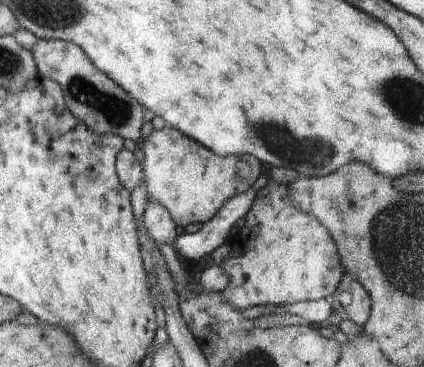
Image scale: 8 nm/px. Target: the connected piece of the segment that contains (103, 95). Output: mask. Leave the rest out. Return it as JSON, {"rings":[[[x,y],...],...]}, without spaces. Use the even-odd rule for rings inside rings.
{"rings":[[[38,39],[31,53],[38,76],[54,80],[60,85],[66,106],[74,118],[96,134],[115,134],[123,140],[140,144],[141,126],[145,123],[143,106],[109,75],[101,73],[80,46],[68,41]]]}

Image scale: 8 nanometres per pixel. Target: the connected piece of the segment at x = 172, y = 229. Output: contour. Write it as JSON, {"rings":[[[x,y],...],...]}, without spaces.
{"rings":[[[148,199],[143,218],[143,226],[147,230],[147,234],[156,243],[173,244],[178,236],[176,234],[176,224],[174,224],[170,212],[164,206]]]}

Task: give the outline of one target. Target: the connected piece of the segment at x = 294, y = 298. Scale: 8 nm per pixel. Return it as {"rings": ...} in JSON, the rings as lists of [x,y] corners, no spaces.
{"rings":[[[271,178],[266,185],[256,191],[256,200],[250,208],[250,212],[245,214],[246,223],[239,228],[238,234],[232,240],[227,239],[230,246],[230,256],[219,264],[220,268],[228,276],[228,286],[224,288],[222,294],[226,300],[237,310],[242,311],[254,306],[266,306],[266,304],[292,304],[292,302],[317,301],[331,299],[336,287],[342,278],[342,266],[338,262],[338,250],[334,246],[334,240],[330,232],[318,224],[314,216],[302,214],[290,206],[288,198],[288,186],[278,184]]]}

